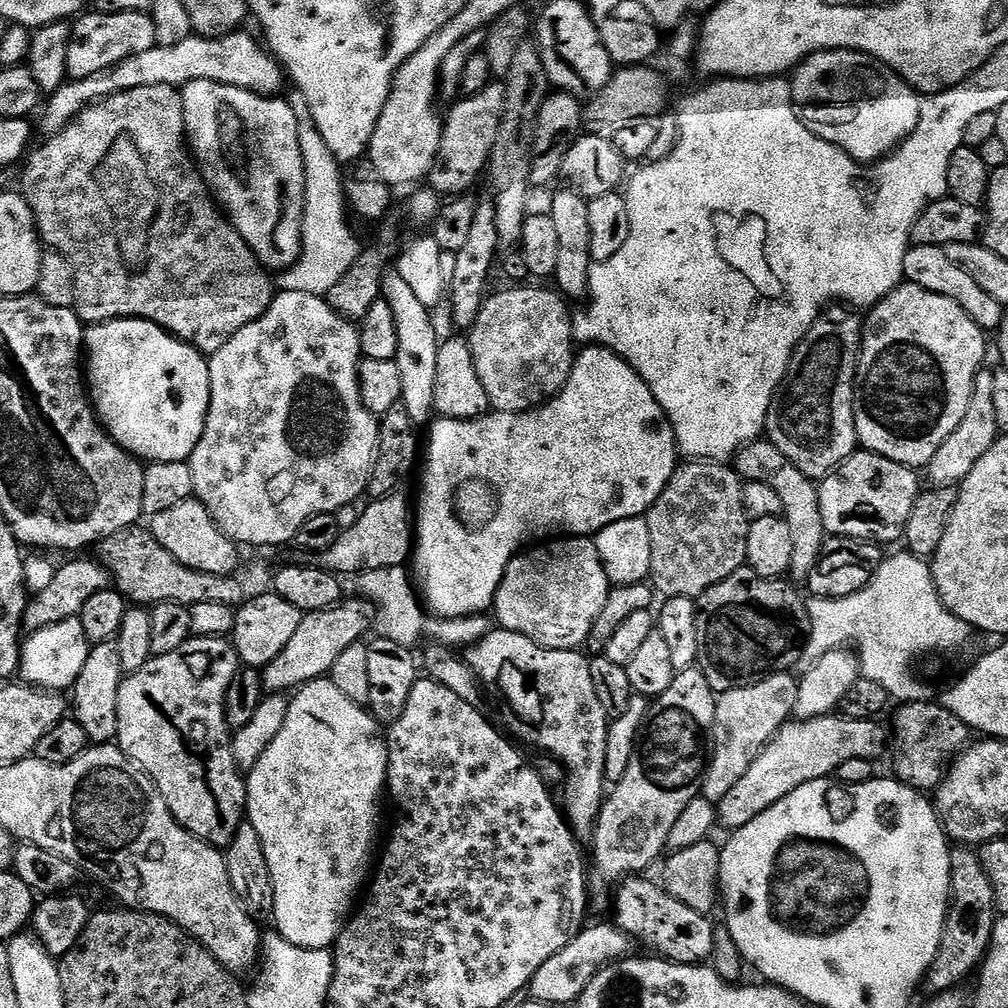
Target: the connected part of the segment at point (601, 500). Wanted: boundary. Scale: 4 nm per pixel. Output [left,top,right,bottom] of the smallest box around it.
[414,346,678,620]

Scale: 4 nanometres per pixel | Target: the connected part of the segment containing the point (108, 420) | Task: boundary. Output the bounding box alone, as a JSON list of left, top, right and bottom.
[84,320,210,462]

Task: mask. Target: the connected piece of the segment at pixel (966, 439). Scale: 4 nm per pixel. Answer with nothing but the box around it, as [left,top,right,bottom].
[926,370,1001,488]

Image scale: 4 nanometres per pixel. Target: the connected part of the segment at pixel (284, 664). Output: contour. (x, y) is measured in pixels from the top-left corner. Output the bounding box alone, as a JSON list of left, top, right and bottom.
[262,598,376,694]

